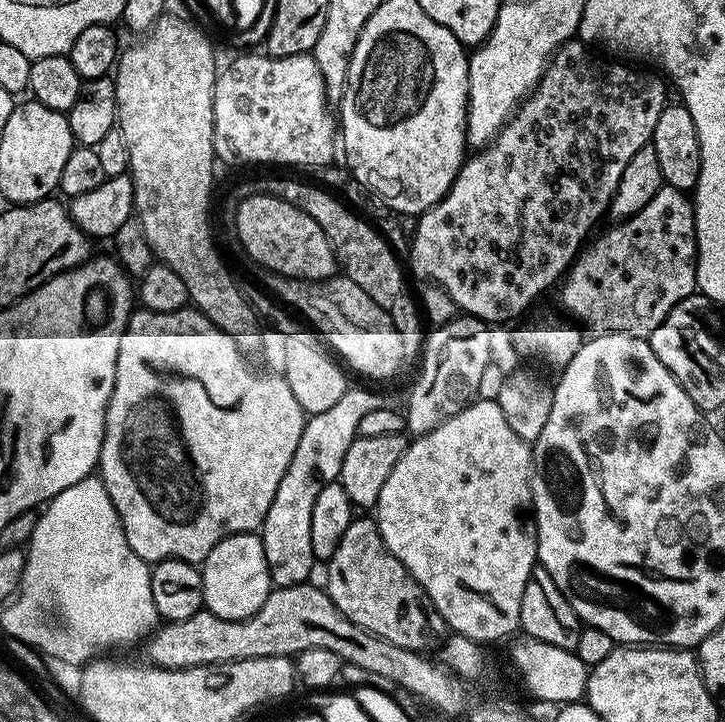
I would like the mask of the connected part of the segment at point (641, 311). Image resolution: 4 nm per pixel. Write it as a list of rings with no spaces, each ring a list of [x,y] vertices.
[[[665,186],[642,206],[642,210],[611,226],[609,232],[602,233],[596,241],[593,239],[572,261],[572,267],[559,285],[560,304],[573,316],[569,316],[573,321],[589,324],[593,333],[625,332],[631,336],[651,337],[666,314],[670,314],[682,298],[697,291],[696,209],[685,193]]]

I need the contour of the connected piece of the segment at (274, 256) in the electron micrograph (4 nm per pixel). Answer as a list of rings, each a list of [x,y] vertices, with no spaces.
[[[247,196],[235,205],[236,207],[236,236],[244,247],[244,252],[256,264],[261,264],[261,269],[277,272],[280,276],[293,276],[295,280],[327,280],[330,276],[337,275],[338,261],[332,243],[326,238],[322,226],[310,218],[302,210],[290,206],[277,196]]]

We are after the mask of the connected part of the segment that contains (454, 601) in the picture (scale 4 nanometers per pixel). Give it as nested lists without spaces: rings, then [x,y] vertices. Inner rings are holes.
[[[477,399],[475,402],[463,408],[458,414],[454,414],[454,418],[450,418],[446,422],[442,422],[442,426],[438,426],[434,430],[430,430],[425,436],[415,437],[409,443],[408,449],[402,454],[402,458],[398,458],[398,466],[394,466],[394,471],[390,473],[390,478],[386,478],[386,486],[382,486],[382,494],[378,494],[378,502],[374,509],[374,519],[378,530],[382,534],[382,538],[386,542],[386,546],[394,554],[394,558],[398,558],[398,562],[402,562],[406,566],[406,570],[410,575],[416,579],[422,586],[422,590],[426,590],[428,597],[434,602],[434,606],[438,610],[438,614],[442,614],[445,624],[457,636],[465,636],[477,642],[485,642],[484,640],[500,640],[503,636],[508,636],[512,631],[517,631],[520,628],[520,611],[522,610],[522,590],[526,590],[526,582],[532,578],[532,570],[537,567],[538,561],[536,559],[536,526],[535,523],[528,522],[524,524],[524,520],[520,517],[520,507],[523,504],[527,505],[532,498],[532,449],[530,444],[520,438],[518,434],[510,428],[506,417],[502,414],[495,400],[481,400]]]

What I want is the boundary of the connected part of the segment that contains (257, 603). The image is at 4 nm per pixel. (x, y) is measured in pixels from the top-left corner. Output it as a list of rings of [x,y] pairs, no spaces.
[[[240,533],[223,539],[207,555],[200,569],[205,609],[228,621],[254,615],[272,589],[263,539],[257,533]]]

